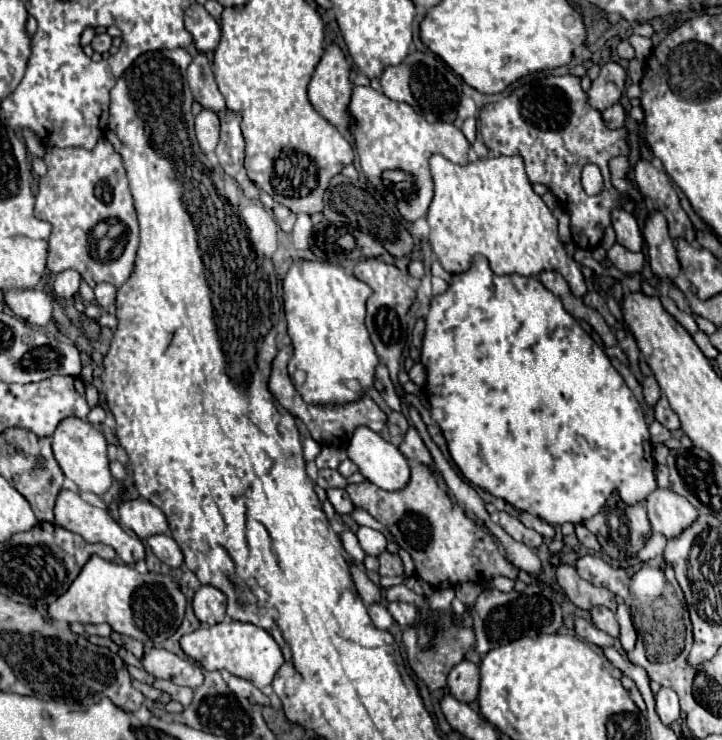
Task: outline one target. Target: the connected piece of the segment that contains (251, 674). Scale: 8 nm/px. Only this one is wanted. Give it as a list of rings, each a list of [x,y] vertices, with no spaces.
[[[220,622],[210,628],[198,628],[192,634],[182,636],[180,640],[182,650],[192,660],[200,662],[204,670],[228,670],[230,674],[250,680],[256,688],[264,688],[272,684],[278,668],[282,666],[284,658],[274,642],[274,638],[264,630],[248,622]]]

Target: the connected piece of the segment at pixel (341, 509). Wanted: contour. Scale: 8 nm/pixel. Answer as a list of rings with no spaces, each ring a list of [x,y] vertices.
[[[330,488],[330,490],[326,490],[326,494],[328,494],[328,500],[332,502],[332,506],[334,506],[334,510],[336,510],[338,514],[352,514],[354,504],[352,504],[352,500],[348,498],[346,490]]]

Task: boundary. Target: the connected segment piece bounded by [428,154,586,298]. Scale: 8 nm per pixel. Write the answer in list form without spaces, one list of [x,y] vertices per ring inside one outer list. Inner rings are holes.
[[[434,154],[430,158],[430,172],[434,180],[434,198],[428,208],[430,246],[448,274],[466,272],[474,262],[474,256],[480,254],[488,260],[492,272],[498,276],[538,276],[542,270],[554,270],[566,278],[574,296],[580,298],[586,294],[586,284],[580,266],[572,258],[568,258],[562,242],[558,240],[558,222],[544,204],[544,200],[532,190],[532,184],[524,170],[524,160],[520,156],[482,158],[460,166],[440,154]]]

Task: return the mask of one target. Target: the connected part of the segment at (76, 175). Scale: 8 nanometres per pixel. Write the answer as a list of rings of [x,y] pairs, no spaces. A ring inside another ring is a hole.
[[[100,140],[94,150],[86,152],[84,148],[48,148],[44,162],[48,166],[48,174],[38,180],[40,192],[36,198],[34,214],[36,218],[48,220],[54,228],[50,234],[48,246],[48,270],[58,274],[66,268],[74,268],[78,272],[94,272],[94,284],[110,282],[116,288],[122,286],[134,266],[136,250],[138,250],[138,220],[132,204],[132,194],[128,188],[126,170],[122,166],[122,158],[114,152],[108,140]],[[98,182],[108,182],[112,186],[112,204],[104,204],[94,196],[94,186]],[[106,218],[118,218],[126,224],[126,246],[118,260],[100,262],[90,256],[88,232]]]

